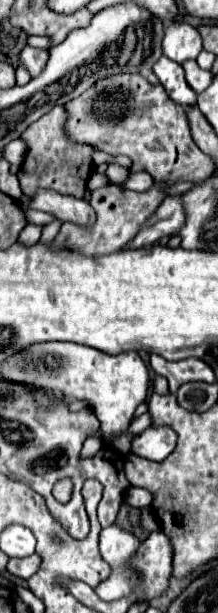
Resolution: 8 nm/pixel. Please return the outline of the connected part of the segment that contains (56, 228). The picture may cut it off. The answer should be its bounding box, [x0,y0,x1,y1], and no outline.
[40,220,62,242]

